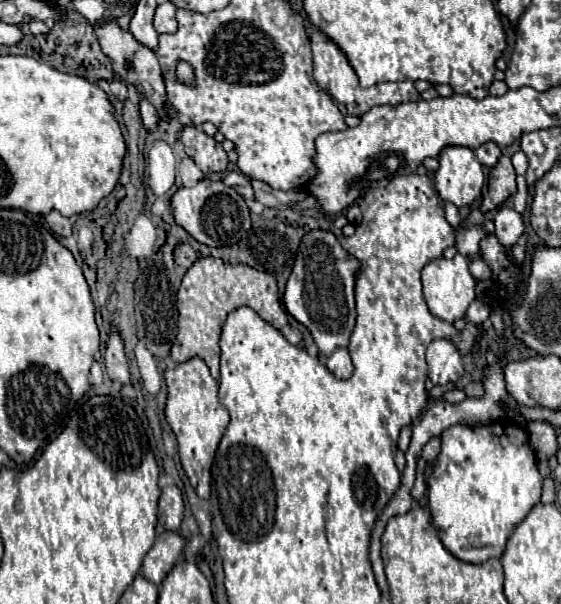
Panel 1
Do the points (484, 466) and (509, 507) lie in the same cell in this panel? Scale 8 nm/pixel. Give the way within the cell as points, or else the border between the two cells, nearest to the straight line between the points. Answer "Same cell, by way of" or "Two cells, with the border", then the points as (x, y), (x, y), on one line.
Same cell, by way of (491, 488)

